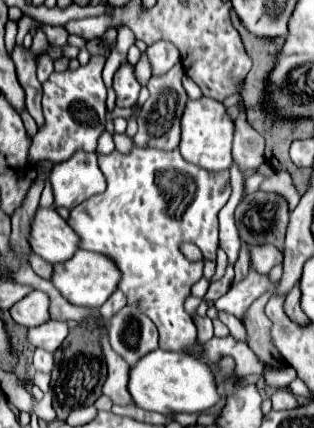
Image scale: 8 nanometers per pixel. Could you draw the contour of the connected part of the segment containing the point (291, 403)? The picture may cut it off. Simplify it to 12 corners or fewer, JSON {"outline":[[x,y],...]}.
{"outline":[[288,389],[272,394],[272,408],[296,408],[298,400]]}

